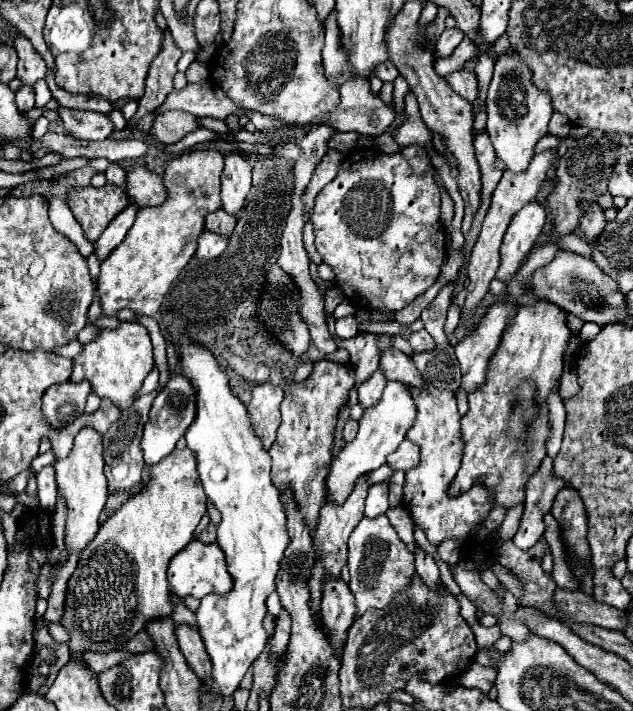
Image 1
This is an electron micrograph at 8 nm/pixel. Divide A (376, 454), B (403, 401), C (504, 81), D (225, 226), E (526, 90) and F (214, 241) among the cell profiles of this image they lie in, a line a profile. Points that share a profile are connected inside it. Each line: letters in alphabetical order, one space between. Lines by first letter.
A B
C E
D
F

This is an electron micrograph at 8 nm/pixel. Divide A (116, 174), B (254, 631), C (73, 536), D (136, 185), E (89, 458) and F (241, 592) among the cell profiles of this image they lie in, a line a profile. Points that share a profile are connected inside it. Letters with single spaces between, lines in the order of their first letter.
A
B F
C E
D

